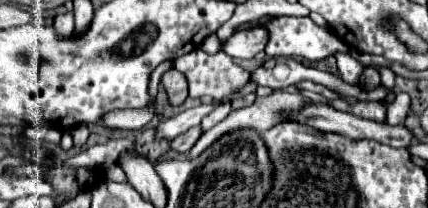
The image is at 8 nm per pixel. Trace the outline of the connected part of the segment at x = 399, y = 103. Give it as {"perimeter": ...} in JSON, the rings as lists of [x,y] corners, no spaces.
{"perimeter":[[[397,93],[393,103],[387,103],[387,123],[389,125],[401,125],[405,117],[409,115],[411,99],[407,93]]]}

